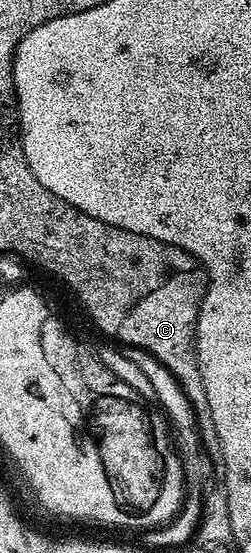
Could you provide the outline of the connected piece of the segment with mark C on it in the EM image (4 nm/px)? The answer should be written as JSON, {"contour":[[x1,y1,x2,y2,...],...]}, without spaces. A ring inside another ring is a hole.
{"contour":[[195,268,191,272,172,274,167,281,159,284,159,288,155,288,155,292,147,292,143,300,130,308,116,337,123,340,125,346,143,348,155,356,155,360,163,363,171,376,175,376,193,413,197,415,197,431,201,434,201,443,206,452,217,460,221,456,221,445,215,432,215,420,211,416,211,404,207,404,207,388,203,388,197,359,197,321,206,289,207,275,204,269]]}

